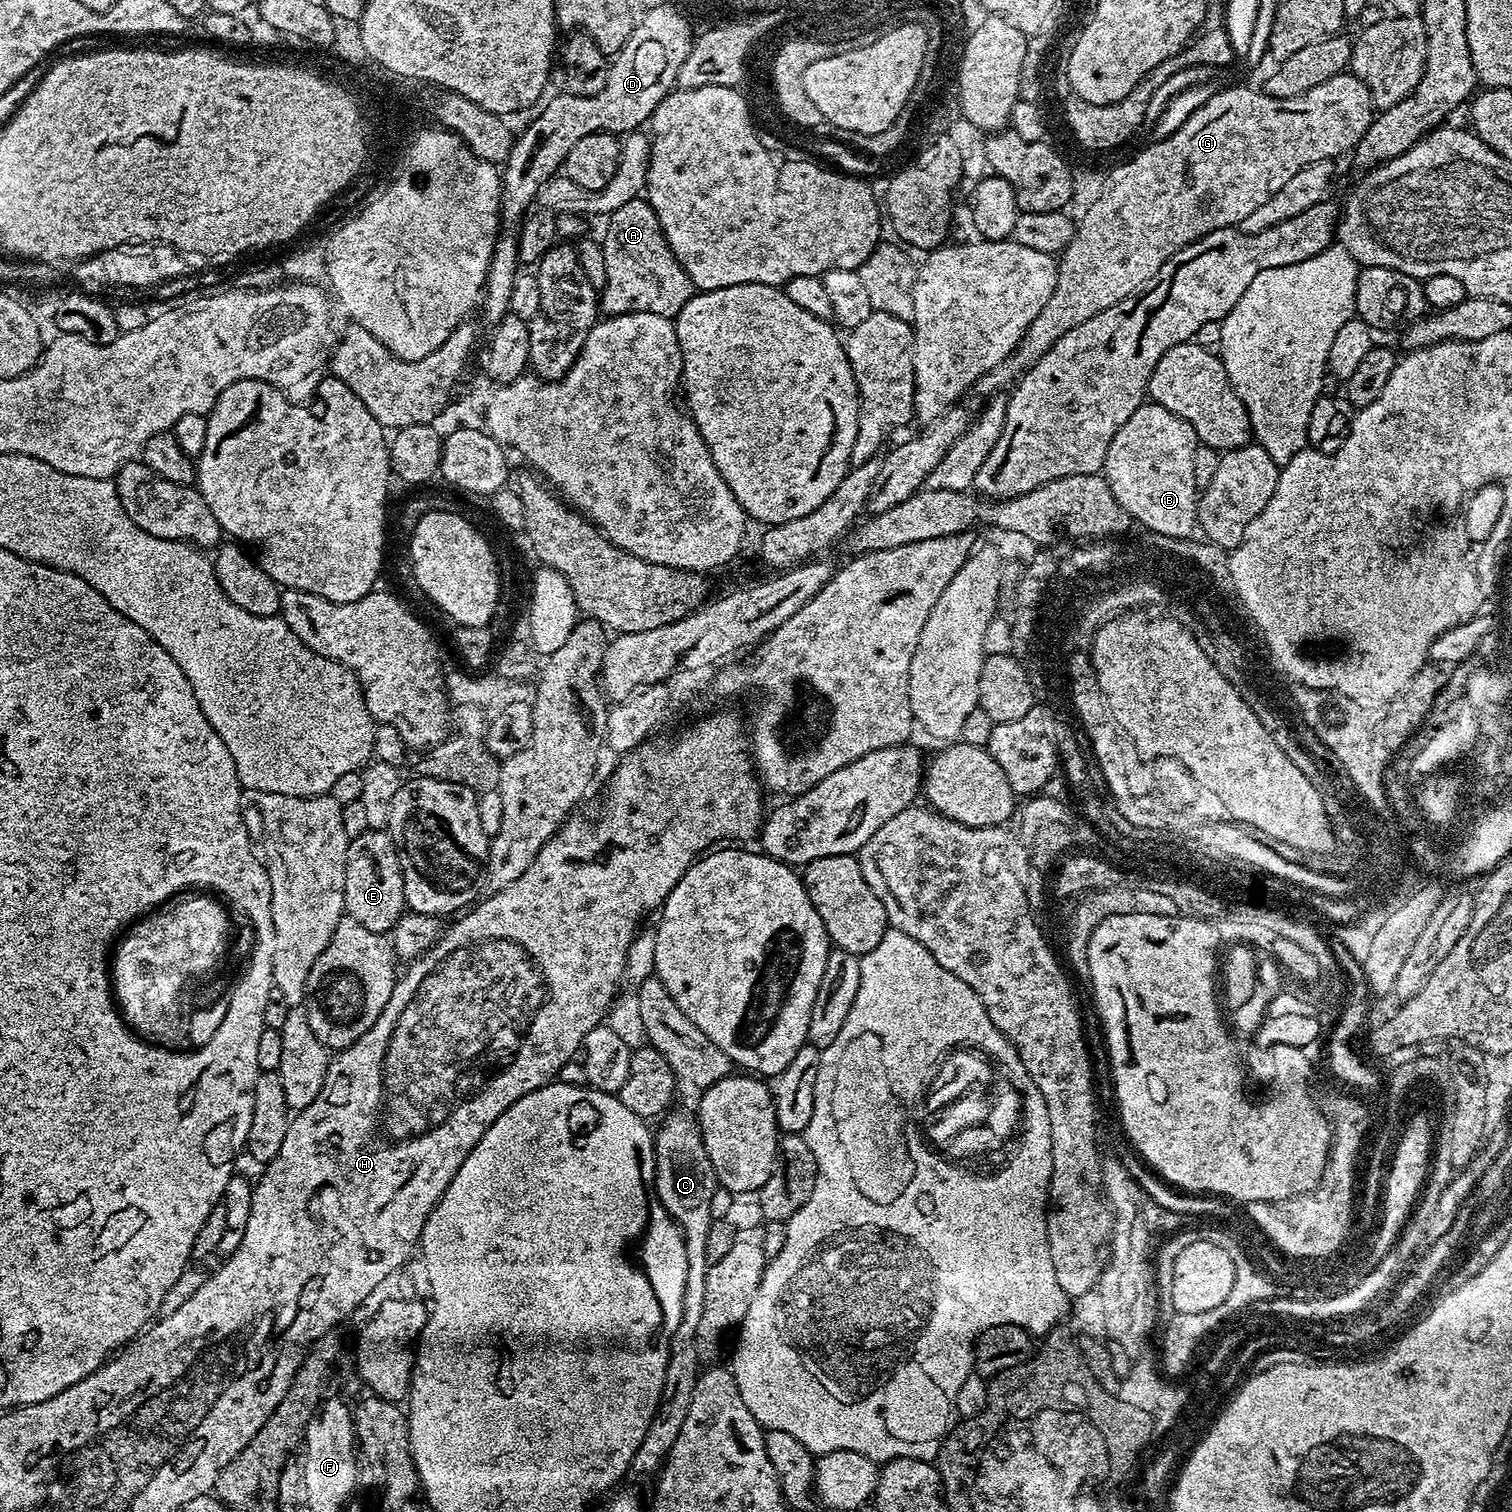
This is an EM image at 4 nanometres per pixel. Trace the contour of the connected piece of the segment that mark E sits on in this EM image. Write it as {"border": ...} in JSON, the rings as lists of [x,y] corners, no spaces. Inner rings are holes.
{"border":[[[369,830],[349,840],[344,875],[344,910],[366,930],[391,933],[405,915],[404,875],[400,869],[400,853],[391,835],[384,830]]]}

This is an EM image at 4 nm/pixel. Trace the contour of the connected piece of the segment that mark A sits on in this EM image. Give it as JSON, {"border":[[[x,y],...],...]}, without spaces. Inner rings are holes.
{"border":[[[647,199],[631,200],[606,217],[608,229],[602,237],[606,282],[599,293],[599,311],[605,317],[645,312],[675,318],[694,294],[692,280],[670,250],[658,222],[658,214]]]}

